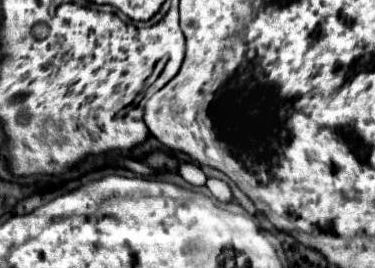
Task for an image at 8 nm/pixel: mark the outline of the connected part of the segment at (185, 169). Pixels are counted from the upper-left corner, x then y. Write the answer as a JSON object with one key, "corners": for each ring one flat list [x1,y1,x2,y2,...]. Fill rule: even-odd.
{"corners":[[182,163,182,165,178,167,178,173,180,173,190,185,200,187,200,185,206,183,206,175,204,175,202,169,200,169,198,165,194,165,194,163]]}

